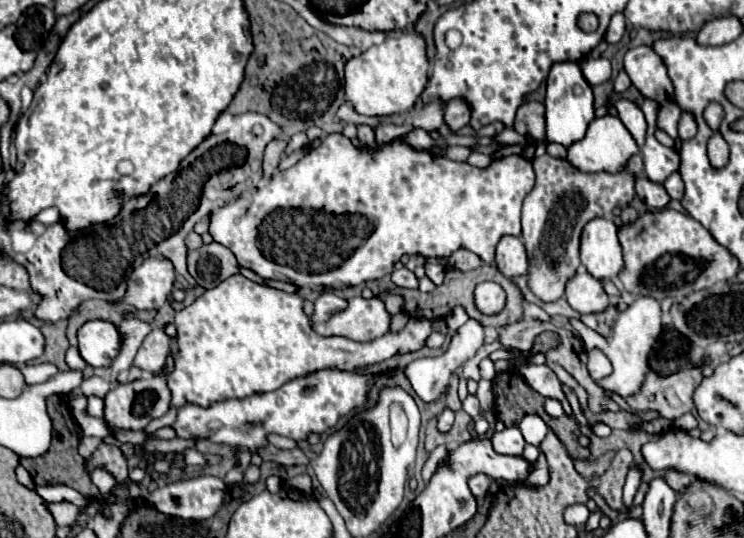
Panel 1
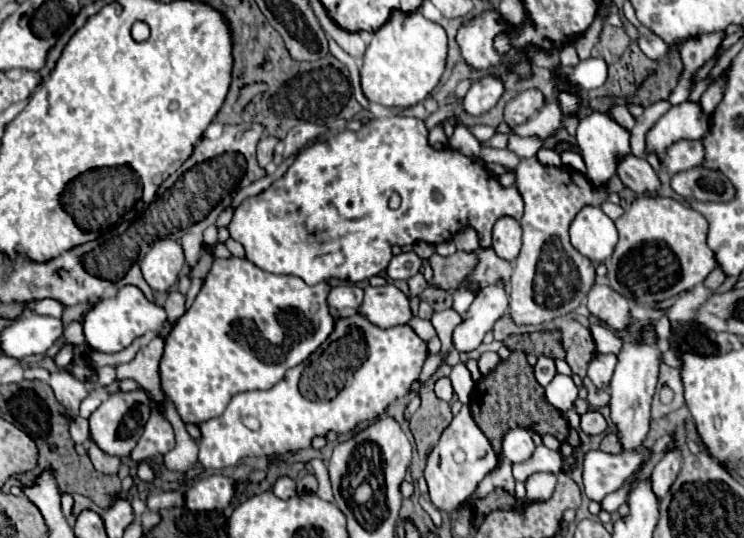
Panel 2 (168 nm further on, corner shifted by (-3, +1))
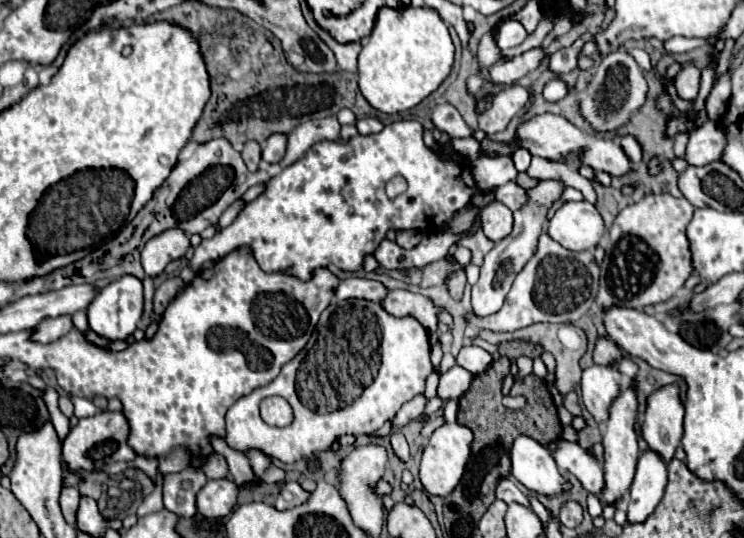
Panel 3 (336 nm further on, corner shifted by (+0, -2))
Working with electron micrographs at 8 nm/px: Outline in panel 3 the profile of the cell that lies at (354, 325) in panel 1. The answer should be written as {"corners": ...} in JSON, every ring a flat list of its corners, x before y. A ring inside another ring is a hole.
{"corners":[[391,290,383,300,383,308,397,318,415,316,429,332,437,332,437,316,443,312,443,308,435,306,431,298,409,290]]}

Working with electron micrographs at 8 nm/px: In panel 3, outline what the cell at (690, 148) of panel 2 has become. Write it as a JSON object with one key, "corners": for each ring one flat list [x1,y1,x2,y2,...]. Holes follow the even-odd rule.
{"corners":[[707,120,689,136,685,160,693,166,705,166,723,156,723,146,727,146,723,124,717,120]]}

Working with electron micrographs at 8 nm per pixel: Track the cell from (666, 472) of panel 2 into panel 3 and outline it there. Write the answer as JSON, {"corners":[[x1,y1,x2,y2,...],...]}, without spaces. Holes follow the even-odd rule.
{"corners":[[677,384,663,386,647,398,643,438,665,462,673,458,683,438,683,402]]}

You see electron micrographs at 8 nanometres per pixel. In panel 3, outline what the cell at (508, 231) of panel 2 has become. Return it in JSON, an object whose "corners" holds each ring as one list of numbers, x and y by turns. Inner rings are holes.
{"corners":[[493,200,489,202,483,210,481,210,481,228,485,232,485,236,493,242,505,238,509,232,511,232,511,226,513,226,513,214,511,210,501,204,499,200]]}

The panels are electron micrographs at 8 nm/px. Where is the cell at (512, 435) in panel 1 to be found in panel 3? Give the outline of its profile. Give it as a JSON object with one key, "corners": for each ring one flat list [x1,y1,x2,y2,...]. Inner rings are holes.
{"corners":[[519,436,511,450,511,474,531,492,555,496,571,490,569,480,559,472,553,452,529,436]]}

